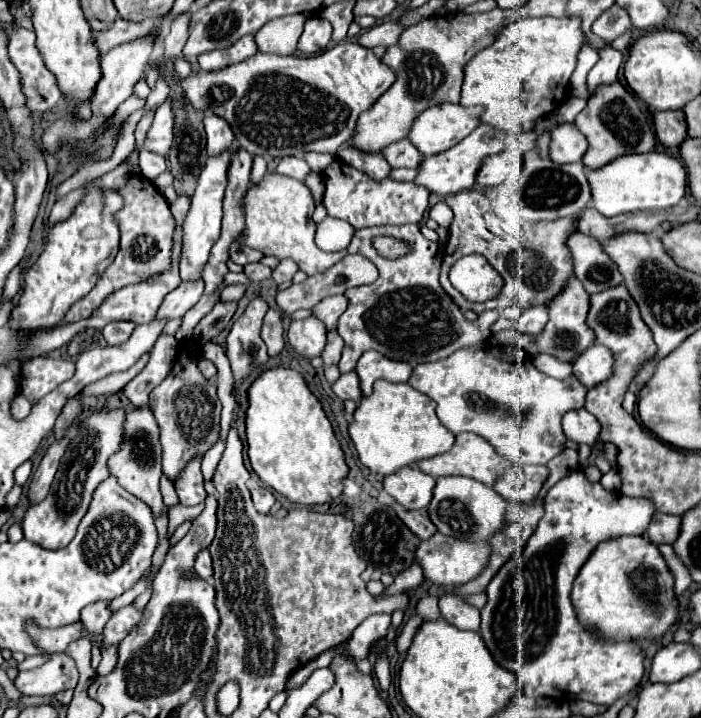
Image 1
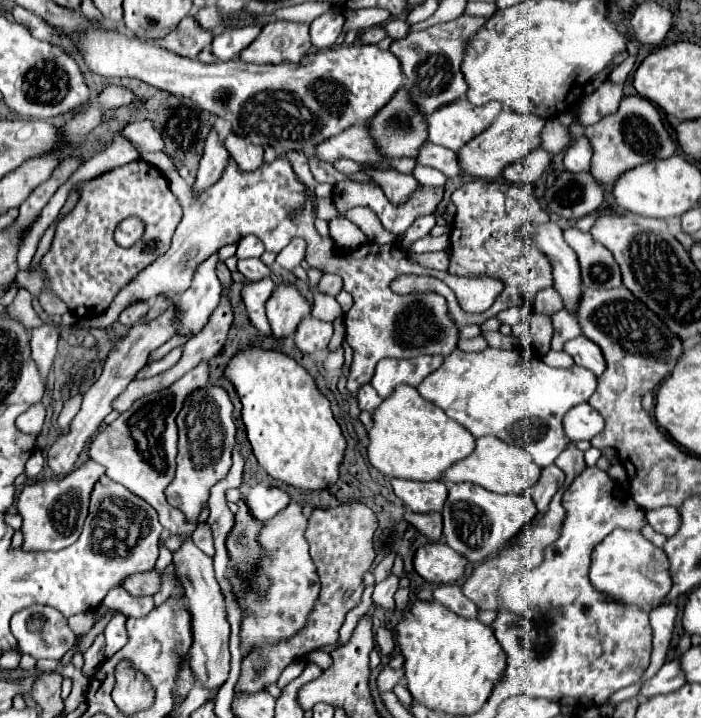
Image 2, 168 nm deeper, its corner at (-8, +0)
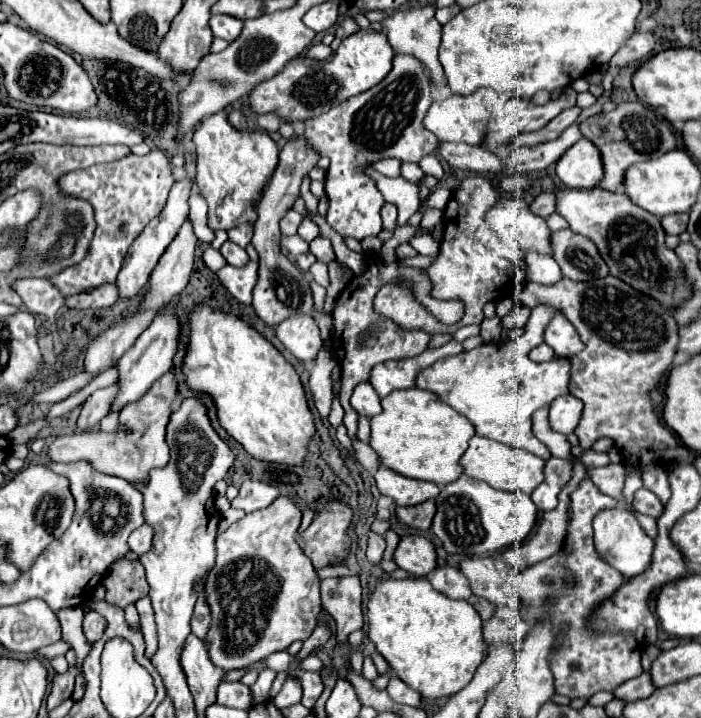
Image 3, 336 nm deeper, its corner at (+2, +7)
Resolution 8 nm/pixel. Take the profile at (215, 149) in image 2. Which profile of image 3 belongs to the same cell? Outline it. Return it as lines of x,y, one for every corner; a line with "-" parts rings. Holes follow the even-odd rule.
190,180
176,182
174,188
170,190
170,198
168,198
168,204
166,204
164,212
160,212
160,216
156,216
144,228
144,232
138,236
138,240
132,242
132,246
128,248
128,254
126,254
124,264
122,264
122,270
120,270
118,278
116,278
116,284
118,284
118,290
120,290
120,298
132,298
132,296
136,296
148,284
148,276
152,274
152,270
158,264
160,256
164,254
164,250
168,248
168,244
174,240
174,236
180,230
182,222
188,218
188,210
190,210
190,206
188,206
190,188
192,188
192,182

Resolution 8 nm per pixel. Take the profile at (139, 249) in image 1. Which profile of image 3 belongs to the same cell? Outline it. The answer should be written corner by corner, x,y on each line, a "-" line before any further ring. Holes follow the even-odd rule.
150,150
146,156
130,154
124,160
98,164
86,170
74,170
62,176
60,186
66,194
86,198
94,206
98,228
86,260
50,276
50,280
60,288
60,292
64,296
72,296
94,290
104,282
114,282
120,272
126,250
144,230
144,226
164,210
168,192
174,182
176,180
170,170
170,160
160,150

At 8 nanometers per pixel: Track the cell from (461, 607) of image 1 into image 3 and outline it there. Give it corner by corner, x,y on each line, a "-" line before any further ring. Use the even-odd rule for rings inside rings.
438,566
426,578
430,580
430,584
438,592
444,592
450,598
456,598
456,600
464,598
464,600
468,600
472,596
472,590
468,588
468,580
466,580
466,576
458,568

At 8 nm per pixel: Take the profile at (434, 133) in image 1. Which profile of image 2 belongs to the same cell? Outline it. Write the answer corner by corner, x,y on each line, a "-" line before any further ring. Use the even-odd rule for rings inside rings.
462,97
428,115
428,139
450,151
458,151
462,145
482,133
500,111
502,105
498,101
476,107

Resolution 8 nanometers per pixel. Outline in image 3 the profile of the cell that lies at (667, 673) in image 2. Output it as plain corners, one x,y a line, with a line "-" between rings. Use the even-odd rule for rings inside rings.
644,672
640,674
638,678
632,678
624,684
620,684
616,690
614,690
614,698
618,700
624,700
624,702
634,702
634,700
642,700
646,698
648,694
654,692
654,686
650,682
650,674

